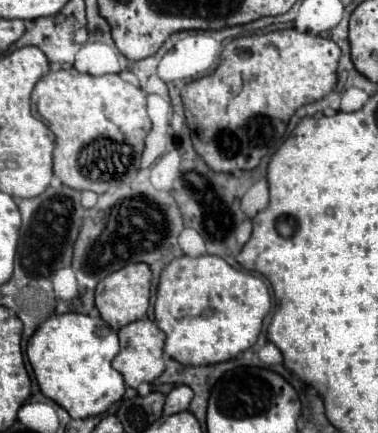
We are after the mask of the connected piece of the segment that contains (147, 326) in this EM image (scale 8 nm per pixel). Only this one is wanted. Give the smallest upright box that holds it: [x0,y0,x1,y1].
[113,319,165,389]

